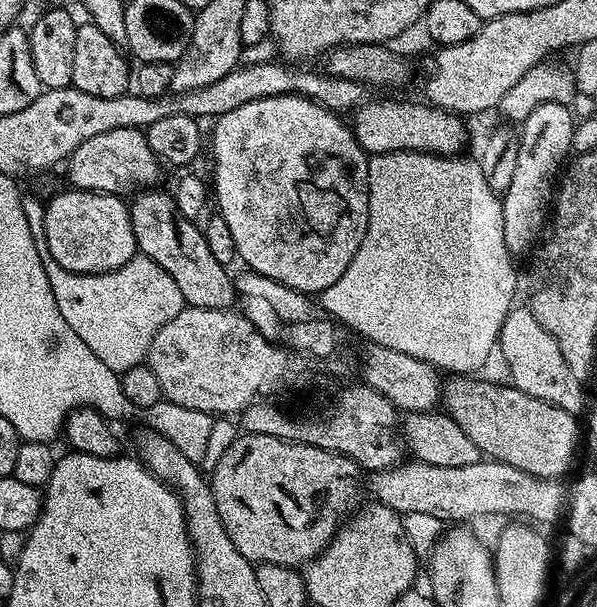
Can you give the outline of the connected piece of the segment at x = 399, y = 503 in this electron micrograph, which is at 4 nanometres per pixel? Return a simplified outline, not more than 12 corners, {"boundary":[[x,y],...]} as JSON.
{"boundary":[[403,460],[368,473],[370,497],[401,516],[467,524],[485,512],[551,522],[554,481],[490,460]]}

